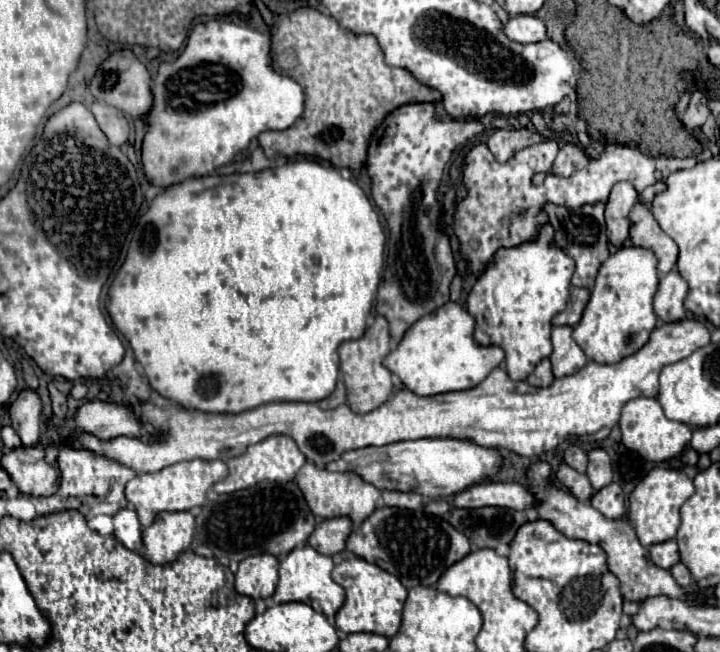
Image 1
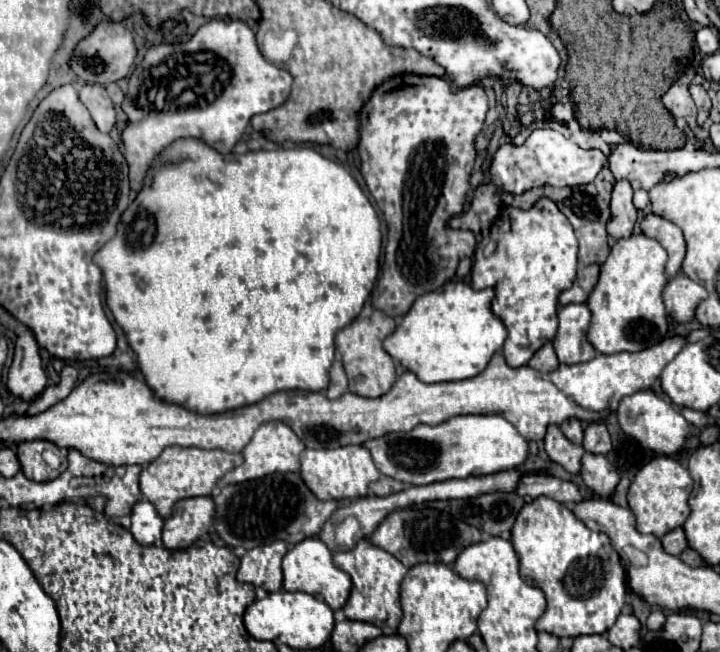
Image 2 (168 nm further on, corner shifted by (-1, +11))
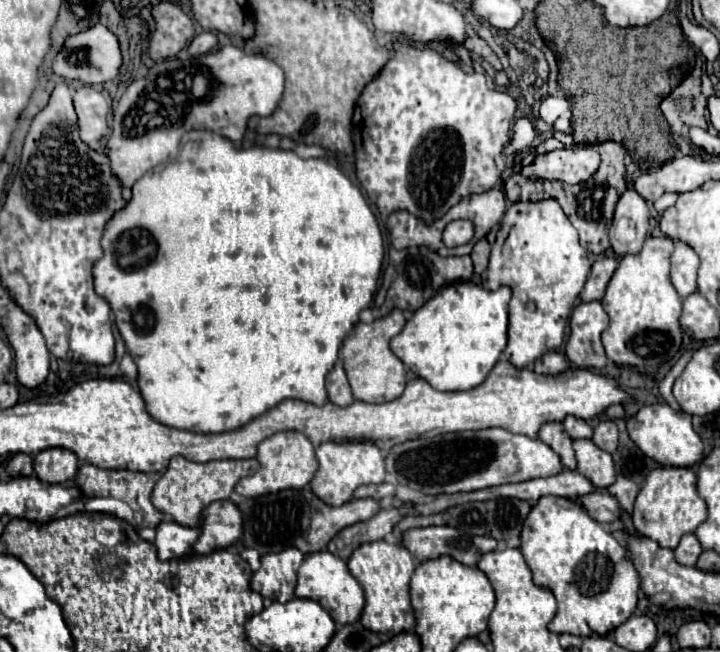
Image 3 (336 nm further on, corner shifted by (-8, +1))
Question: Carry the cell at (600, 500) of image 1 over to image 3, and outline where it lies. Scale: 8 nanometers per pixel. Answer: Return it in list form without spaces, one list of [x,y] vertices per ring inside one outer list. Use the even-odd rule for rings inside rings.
[[[589,439],[573,441],[577,453],[577,471],[587,477],[597,489],[607,489],[615,483],[613,459],[607,451],[599,451]]]

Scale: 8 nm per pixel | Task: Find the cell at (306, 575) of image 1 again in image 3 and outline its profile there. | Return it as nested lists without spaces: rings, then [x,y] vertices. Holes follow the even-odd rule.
[[[317,551],[317,553],[309,553],[305,557],[305,561],[301,563],[301,567],[297,571],[295,595],[317,601],[323,609],[329,611],[333,621],[339,623],[339,625],[355,623],[359,619],[361,611],[363,611],[363,605],[365,605],[363,589],[351,577],[351,573],[347,569],[347,563],[343,559],[339,559],[337,555],[329,553],[329,551]]]

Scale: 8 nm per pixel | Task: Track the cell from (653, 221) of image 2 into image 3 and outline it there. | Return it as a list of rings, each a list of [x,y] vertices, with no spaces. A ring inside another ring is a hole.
[[[675,241],[675,249],[671,253],[671,283],[681,297],[697,291],[697,269],[697,253],[687,243]]]

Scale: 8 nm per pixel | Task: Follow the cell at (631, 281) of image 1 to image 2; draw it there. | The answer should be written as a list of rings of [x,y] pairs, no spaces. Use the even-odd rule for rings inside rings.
[[[630,235],[628,239],[620,239],[612,249],[608,259],[604,261],[600,269],[600,279],[594,287],[594,291],[588,297],[588,307],[592,311],[592,321],[588,329],[588,341],[594,345],[598,353],[620,353],[620,351],[642,351],[648,349],[668,335],[668,321],[666,321],[666,309],[662,301],[662,291],[668,283],[666,271],[666,251],[656,239],[650,239],[646,235]]]

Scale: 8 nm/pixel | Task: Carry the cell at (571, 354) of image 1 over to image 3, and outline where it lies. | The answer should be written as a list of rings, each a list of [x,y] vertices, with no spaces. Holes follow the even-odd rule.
[[[579,303],[571,313],[571,335],[565,345],[567,359],[577,367],[601,369],[607,363],[601,333],[609,325],[609,317],[601,303]]]

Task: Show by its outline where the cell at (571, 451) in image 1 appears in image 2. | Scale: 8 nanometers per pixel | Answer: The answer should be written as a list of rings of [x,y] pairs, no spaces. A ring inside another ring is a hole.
[[[568,419],[568,421],[564,421],[560,427],[562,427],[562,433],[564,433],[572,443],[582,445],[582,425],[580,425],[578,419]]]

